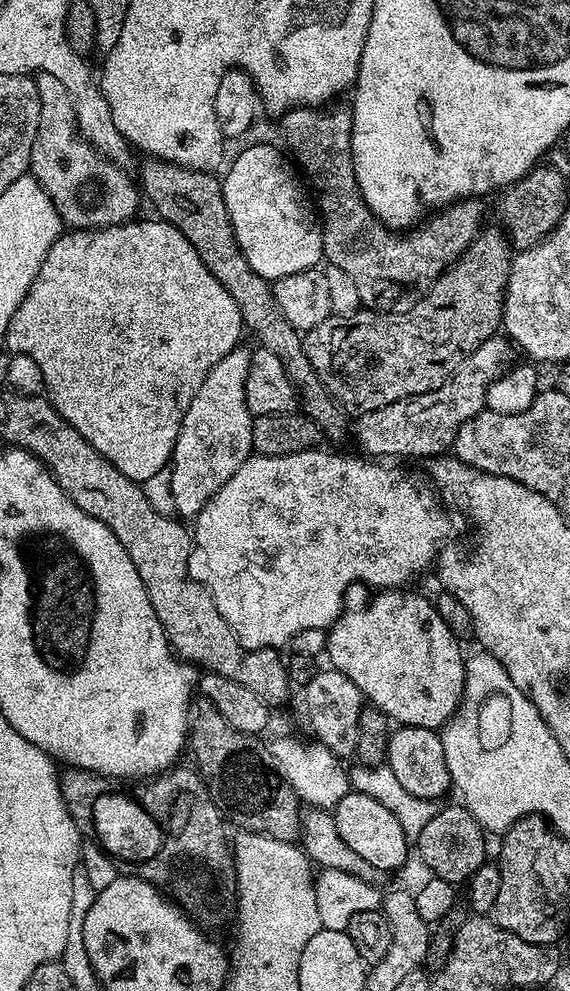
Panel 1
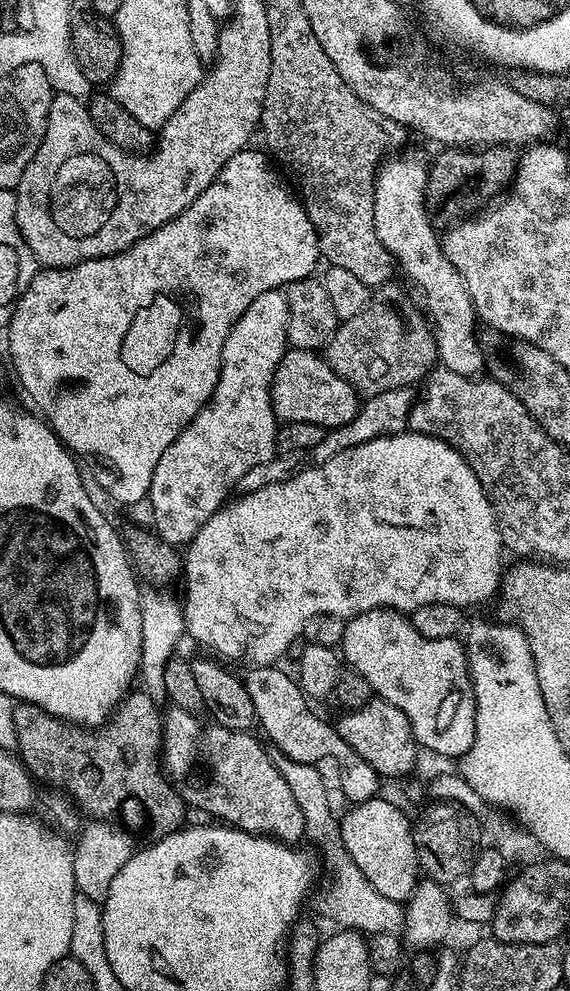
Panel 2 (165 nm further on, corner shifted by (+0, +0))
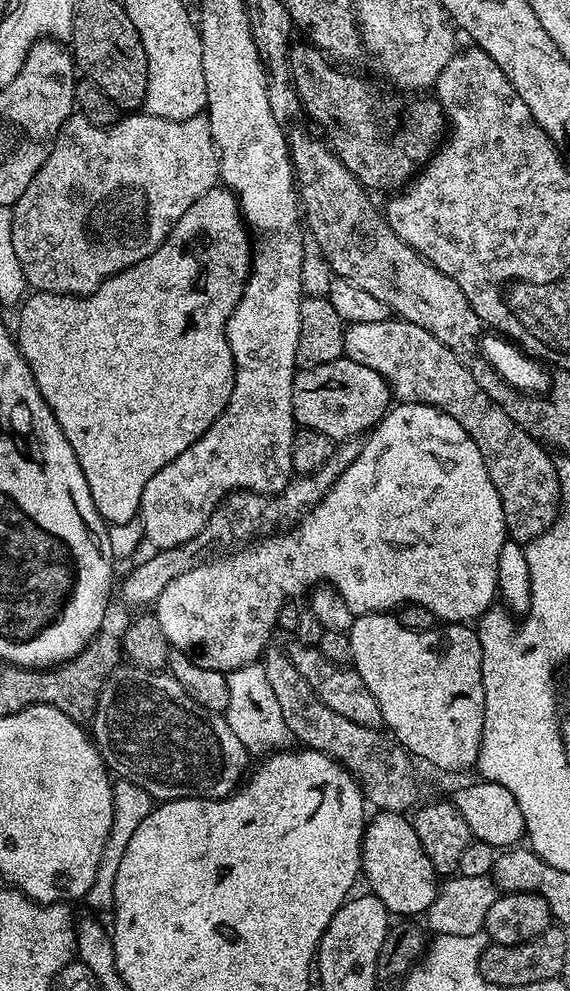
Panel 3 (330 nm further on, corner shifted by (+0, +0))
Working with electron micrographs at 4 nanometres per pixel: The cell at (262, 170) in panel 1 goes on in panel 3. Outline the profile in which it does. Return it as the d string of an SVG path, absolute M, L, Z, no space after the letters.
M217 186L202 194L202 198L198 198L198 202L194 202L194 206L190 206L190 210L182 214L182 218L178 218L167 240L158 246L158 250L154 250L154 254L131 264L109 280L103 280L98 290L94 290L89 296L63 296L53 292L33 291L19 305L20 321L16 328L14 324L14 339L30 366L42 398L50 406L58 426L62 426L78 458L78 466L82 466L82 474L86 474L86 482L90 486L90 494L94 498L98 514L108 524L121 524L137 519L146 482L150 482L150 478L154 478L154 474L158 474L162 466L174 462L174 458L178 458L182 450L194 446L194 442L198 442L198 438L202 438L202 434L206 434L206 430L214 426L222 410L226 410L226 402L234 390L236 377L236 367L228 341L228 319L230 314L234 314L234 306L238 306L242 298L248 273L252 270L254 244L253 241L248 241L248 236L250 237L250 232L240 215L240 203L237 202L236 195L223 186Z

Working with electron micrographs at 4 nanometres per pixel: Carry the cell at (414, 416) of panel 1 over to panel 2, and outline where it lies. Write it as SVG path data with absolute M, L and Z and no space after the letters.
M405 388L398 390L386 390L381 394L367 397L362 403L358 414L350 422L334 429L329 429L318 445L309 448L306 452L285 452L277 454L271 460L261 462L258 466L246 470L242 478L238 478L235 486L237 493L243 494L262 490L262 486L274 486L274 482L286 482L291 476L297 476L299 472L314 465L321 465L329 461L334 454L351 446L361 445L362 442L373 441L374 438L396 436L407 429L408 412L414 403L414 396Z

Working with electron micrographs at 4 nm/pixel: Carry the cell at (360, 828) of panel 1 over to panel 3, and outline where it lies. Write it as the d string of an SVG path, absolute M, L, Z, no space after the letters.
M377 811L376 817L367 821L364 829L364 841L362 842L362 876L370 887L371 895L376 896L388 908L389 913L400 918L416 918L416 915L427 913L428 907L434 902L438 891L438 874L426 858L426 850L422 850L422 842L418 842L418 834L414 830L411 819L407 815L398 812Z

